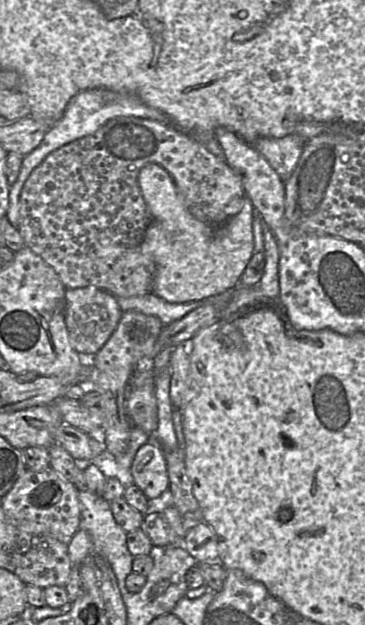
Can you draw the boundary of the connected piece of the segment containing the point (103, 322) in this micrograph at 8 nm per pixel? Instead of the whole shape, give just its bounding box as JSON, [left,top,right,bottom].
[65,286,123,358]

